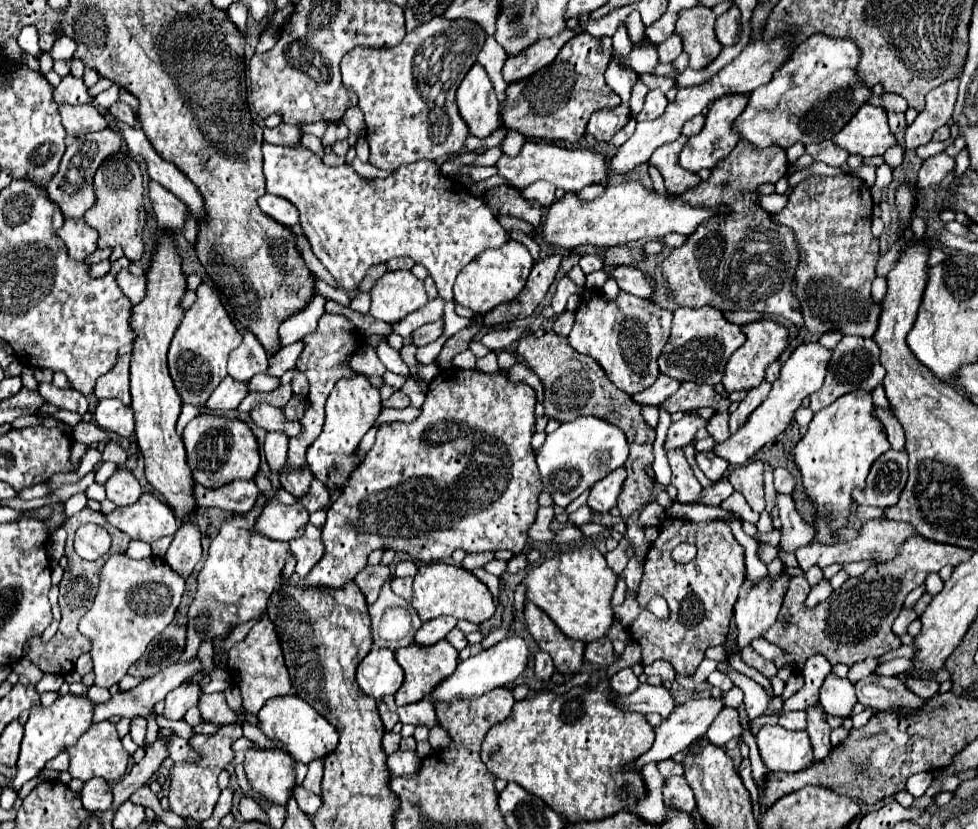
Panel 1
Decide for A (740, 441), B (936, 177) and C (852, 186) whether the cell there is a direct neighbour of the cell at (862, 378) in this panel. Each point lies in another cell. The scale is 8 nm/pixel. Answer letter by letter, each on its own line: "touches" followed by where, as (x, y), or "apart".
A: touches (825, 374)
B: apart
C: touches (857, 335)

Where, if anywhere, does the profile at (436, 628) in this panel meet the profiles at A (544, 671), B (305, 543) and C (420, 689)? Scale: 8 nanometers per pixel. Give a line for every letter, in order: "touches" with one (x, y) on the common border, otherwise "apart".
A: apart
B: apart
C: touches (430, 644)

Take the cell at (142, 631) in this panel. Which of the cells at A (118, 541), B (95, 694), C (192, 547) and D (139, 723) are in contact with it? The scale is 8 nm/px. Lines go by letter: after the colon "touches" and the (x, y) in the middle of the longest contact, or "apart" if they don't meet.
A: touches (116, 553)
B: touches (100, 686)
C: touches (173, 568)
D: apart

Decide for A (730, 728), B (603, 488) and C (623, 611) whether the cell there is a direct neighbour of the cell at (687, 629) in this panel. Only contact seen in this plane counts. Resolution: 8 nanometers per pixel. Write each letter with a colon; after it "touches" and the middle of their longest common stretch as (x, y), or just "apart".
A: apart
B: apart
C: touches (641, 609)

